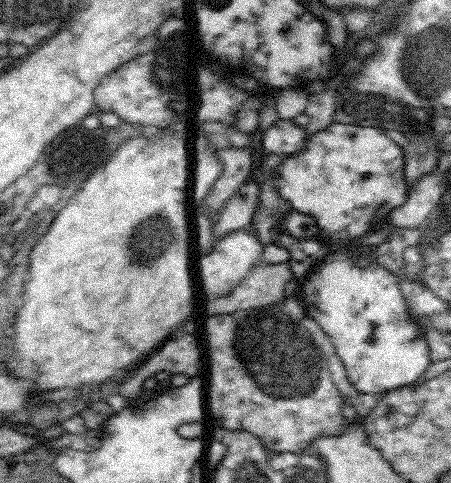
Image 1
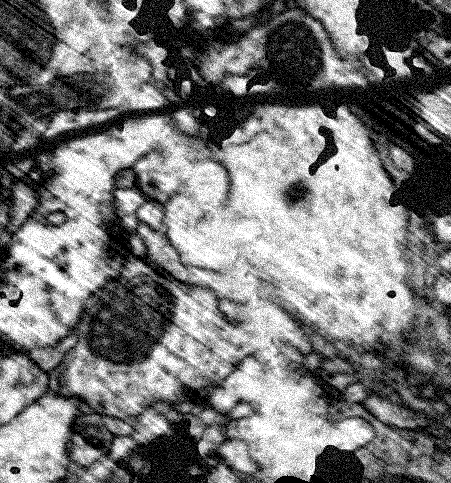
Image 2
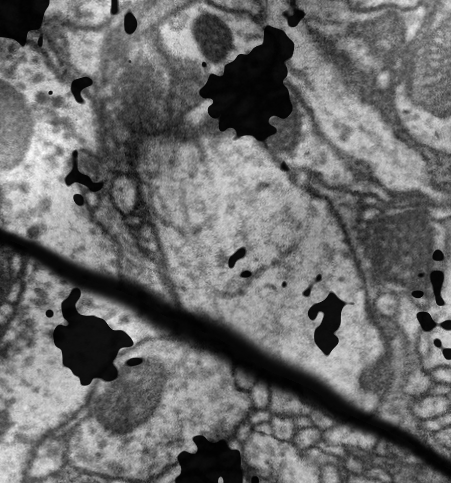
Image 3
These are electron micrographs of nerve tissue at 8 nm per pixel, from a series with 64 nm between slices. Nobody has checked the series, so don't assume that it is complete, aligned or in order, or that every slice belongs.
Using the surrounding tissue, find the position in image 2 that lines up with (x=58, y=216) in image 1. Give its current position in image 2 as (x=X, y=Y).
(x=389, y=172)

